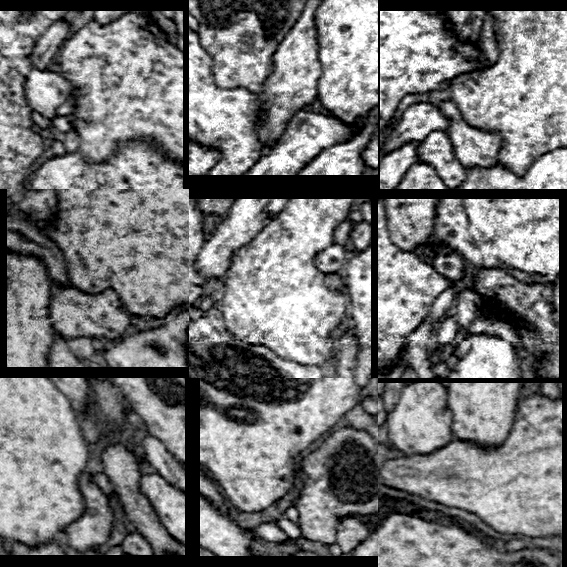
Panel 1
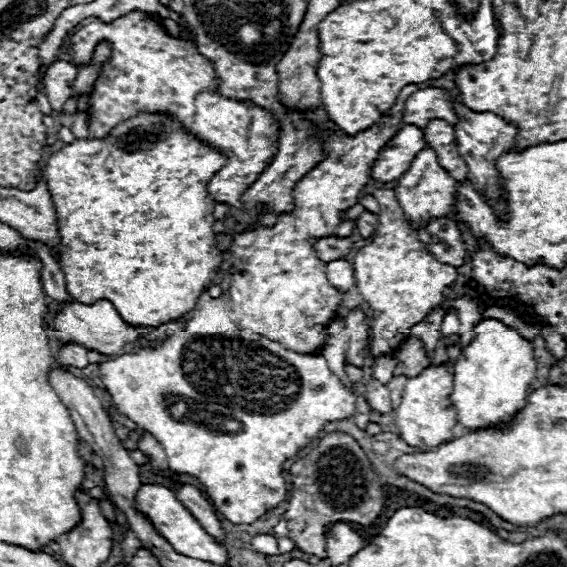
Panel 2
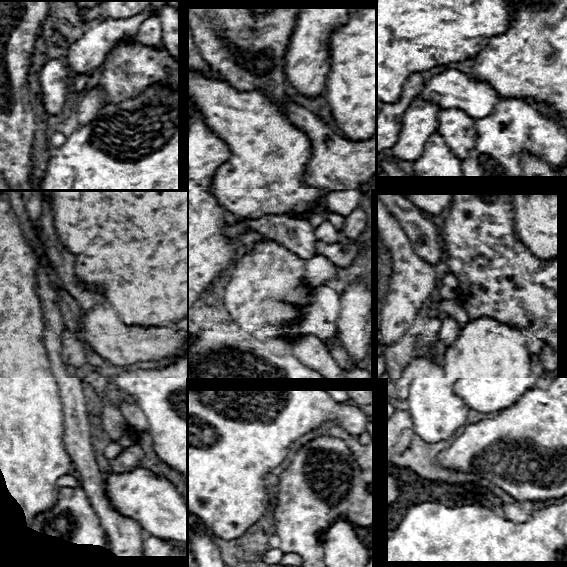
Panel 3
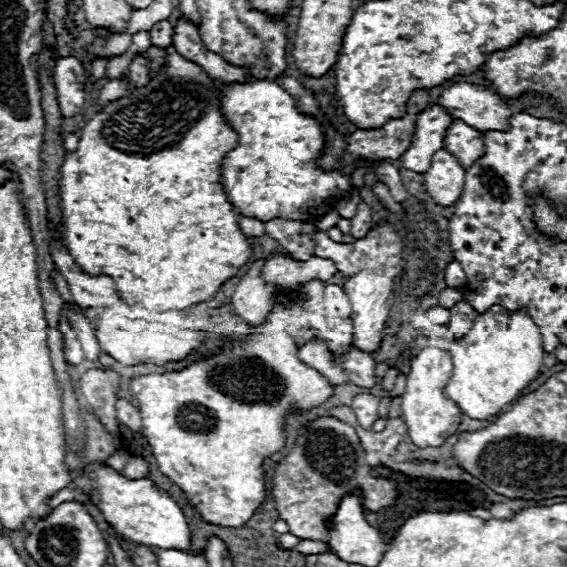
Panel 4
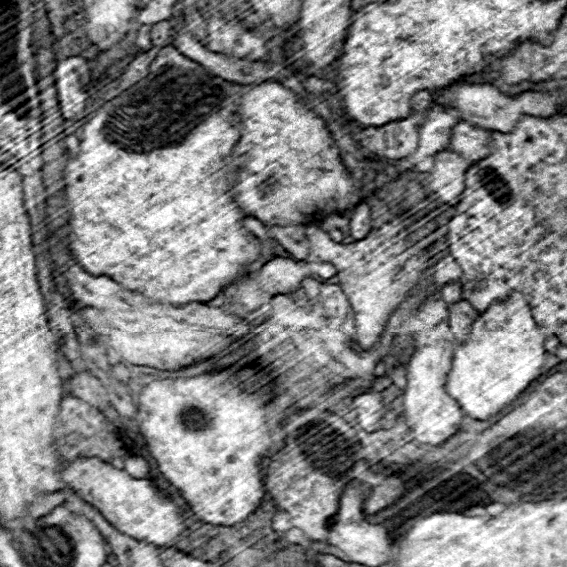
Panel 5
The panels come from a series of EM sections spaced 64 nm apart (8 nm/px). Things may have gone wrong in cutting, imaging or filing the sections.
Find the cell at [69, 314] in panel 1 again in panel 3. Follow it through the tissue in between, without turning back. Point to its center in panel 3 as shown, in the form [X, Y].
[105, 331]

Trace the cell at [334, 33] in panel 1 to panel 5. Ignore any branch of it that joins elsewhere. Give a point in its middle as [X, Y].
[437, 33]

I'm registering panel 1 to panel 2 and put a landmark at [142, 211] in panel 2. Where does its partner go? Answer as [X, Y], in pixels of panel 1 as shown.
[148, 200]

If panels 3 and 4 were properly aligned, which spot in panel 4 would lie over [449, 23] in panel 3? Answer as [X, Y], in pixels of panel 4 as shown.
[449, 36]

